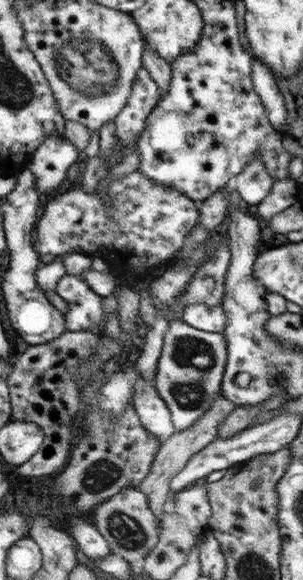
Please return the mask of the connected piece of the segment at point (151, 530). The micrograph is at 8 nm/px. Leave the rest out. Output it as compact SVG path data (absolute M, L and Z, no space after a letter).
M140 487L126 488L124 492L108 499L93 515L96 527L110 542L113 553L121 555L131 564L141 564L160 542L161 524L150 502Z

